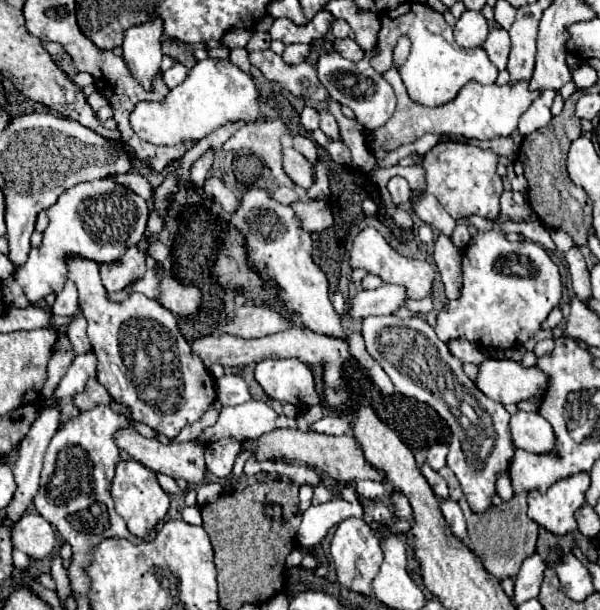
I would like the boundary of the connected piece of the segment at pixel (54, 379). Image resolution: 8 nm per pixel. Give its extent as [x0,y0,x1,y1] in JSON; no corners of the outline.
[41,333,75,397]

